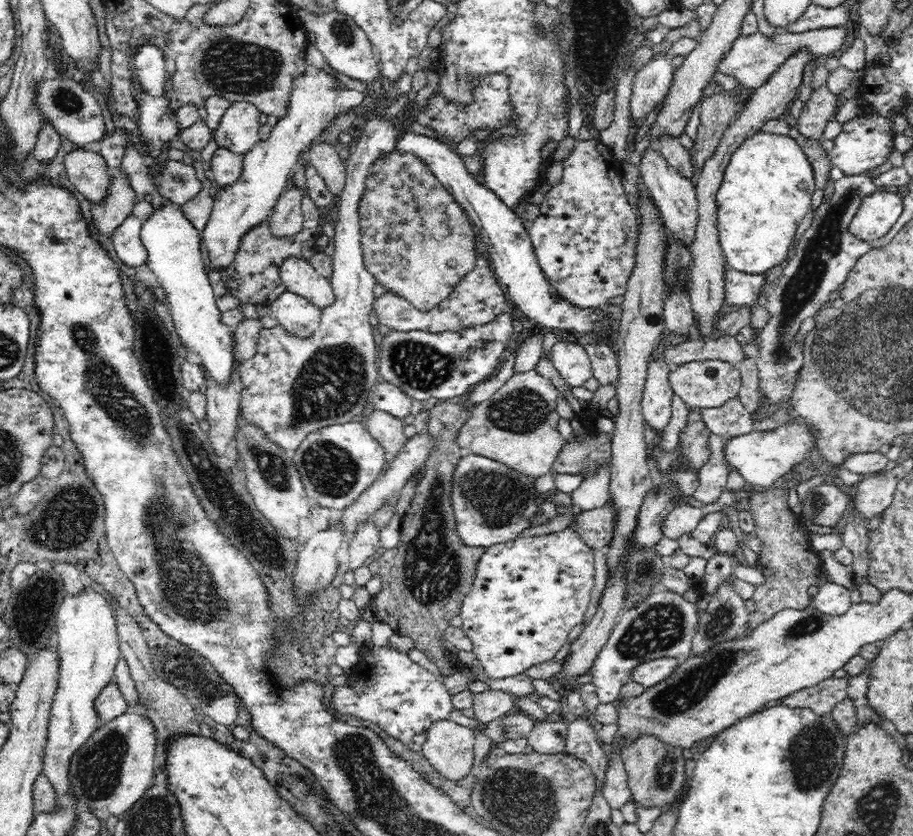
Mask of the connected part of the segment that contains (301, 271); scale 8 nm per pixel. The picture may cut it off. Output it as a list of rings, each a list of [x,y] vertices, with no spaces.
[[[286,258],[280,266],[280,277],[288,292],[307,298],[317,308],[324,309],[335,300],[329,279],[318,273],[310,260]]]

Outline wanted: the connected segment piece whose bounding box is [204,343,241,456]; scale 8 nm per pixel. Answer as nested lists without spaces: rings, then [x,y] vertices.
[[[234,344],[234,368],[232,368],[233,380],[229,383],[228,387],[217,386],[216,382],[213,382],[212,378],[206,378],[205,395],[207,400],[206,405],[206,418],[209,422],[210,429],[207,432],[210,444],[216,453],[216,456],[224,456],[226,454],[226,446],[234,439],[234,433],[236,431],[236,420],[238,420],[239,408],[241,405],[241,381],[240,374],[237,371],[237,366],[241,363],[235,358],[235,346]]]

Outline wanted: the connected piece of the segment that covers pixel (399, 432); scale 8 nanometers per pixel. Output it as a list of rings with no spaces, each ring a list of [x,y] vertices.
[[[373,408],[368,411],[368,420],[366,427],[370,431],[370,434],[380,441],[380,445],[384,447],[384,457],[386,457],[386,463],[384,468],[381,469],[380,474],[387,469],[387,464],[396,458],[396,455],[403,448],[407,441],[406,435],[404,435],[402,419],[396,417],[396,415],[388,414],[388,412]]]

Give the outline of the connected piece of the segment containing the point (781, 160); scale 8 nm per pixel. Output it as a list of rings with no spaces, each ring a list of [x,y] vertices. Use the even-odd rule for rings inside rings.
[[[755,133],[744,140],[731,154],[723,180],[716,193],[717,228],[719,244],[726,263],[733,269],[750,274],[764,273],[774,266],[779,266],[788,256],[793,246],[799,224],[804,220],[812,195],[819,187],[815,184],[815,171],[794,138],[782,134]]]

